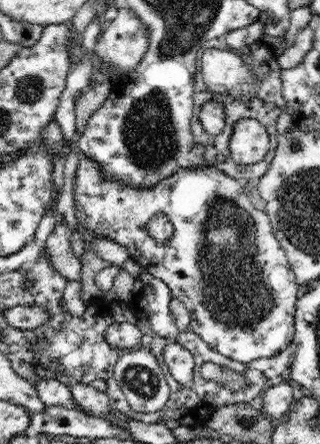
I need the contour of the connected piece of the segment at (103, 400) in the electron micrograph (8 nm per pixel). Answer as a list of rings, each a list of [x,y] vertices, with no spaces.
[[[76,383],[74,386],[68,385],[68,387],[70,387],[70,392],[72,392],[76,404],[80,406],[80,409],[84,411],[84,413],[108,418],[108,420],[110,420],[114,426],[118,426],[118,428],[127,427],[127,424],[121,421],[121,419],[117,419],[117,417],[111,415],[110,398],[108,398],[106,392],[100,392],[93,386],[82,383]]]

